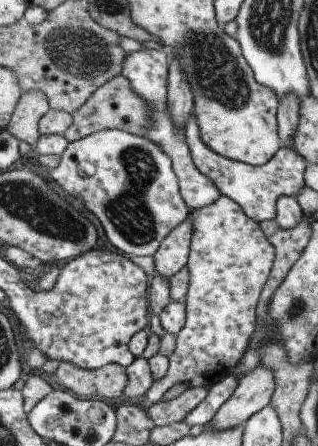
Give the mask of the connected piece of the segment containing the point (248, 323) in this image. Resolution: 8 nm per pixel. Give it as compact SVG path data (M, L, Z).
M219 196L219 199L215 199L209 205L191 210L188 214L191 215L191 238L186 261L188 283L183 302L184 325L175 336L175 348L169 355L166 375L152 381L151 387L145 394L147 399L145 405L160 401L163 393L177 383L182 383L186 388L208 389L230 374L231 369L237 365L247 349L256 319L257 299L275 261L275 249L271 241L267 239L259 223L247 217L235 201Z

